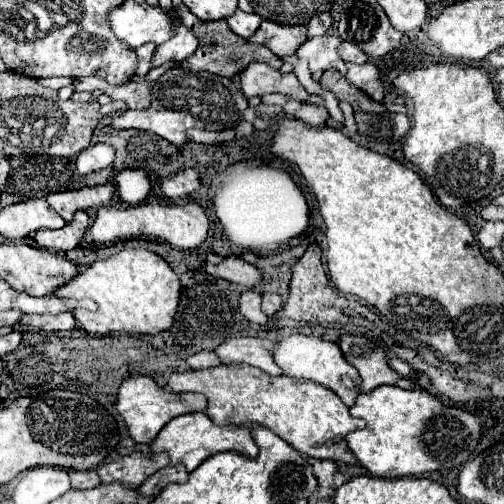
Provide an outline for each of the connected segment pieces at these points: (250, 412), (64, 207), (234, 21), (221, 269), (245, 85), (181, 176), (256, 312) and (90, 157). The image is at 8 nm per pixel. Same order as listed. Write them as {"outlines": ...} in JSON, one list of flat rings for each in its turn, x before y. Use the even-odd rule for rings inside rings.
{"outlines":[[[222,364,208,370,190,370,182,374,172,374,168,388,172,392,200,392,208,398,206,414,216,420,216,424,260,424,276,432,298,452,318,458,334,460,344,464,356,464,350,448,342,444,346,434,364,428,364,420,352,418,344,402,322,388,320,384,308,380,296,380,290,376,268,376,262,370,248,364]],[[102,184,102,186,68,190,68,192,54,192,54,194,48,194,46,200,66,222,70,222,74,212,78,210,106,206,112,198,112,192,114,192,112,184]],[[236,10,230,18,226,18,226,22,228,22,230,30,236,32,238,36,250,38,250,36,258,30,262,18,260,18,258,14,246,14,246,12,242,12,242,10]],[[226,256,220,264,204,264,204,272,216,276,216,278,224,278,228,282,234,284,242,284,242,286,256,286,260,282,260,272,258,268,254,268,252,264,240,260,238,256]],[[252,62,240,74,240,80,242,80,242,92,246,98,282,92,298,102,306,102,310,96,294,74,284,74,280,70,274,70,264,62]],[[186,168,174,176,166,176,162,180,162,192,164,196,168,198,182,198,182,196,188,196,192,192,196,192,200,188,200,176,198,176,198,170,194,168]],[[244,292,240,296,240,312,250,320,250,322,256,322,256,324,266,324,270,318,268,314,264,314,262,310,262,294,260,292]],[[98,142,98,144,92,144,78,154,76,168,82,176,86,176,90,172,108,168,112,164,112,160,114,160,114,148,106,142]]]}

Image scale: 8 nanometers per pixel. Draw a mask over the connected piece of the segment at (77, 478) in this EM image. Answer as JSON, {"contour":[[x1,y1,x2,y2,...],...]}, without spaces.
{"contour":[[72,470,70,480,72,480,72,488,78,488,78,490,96,488,100,484,100,476,98,476,96,470,84,470,84,472]]}

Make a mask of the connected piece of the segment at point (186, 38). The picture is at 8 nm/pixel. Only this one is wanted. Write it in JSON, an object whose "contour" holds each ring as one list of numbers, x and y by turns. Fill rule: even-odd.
{"contour":[[176,24,176,34,168,42,164,42,156,48,152,64,162,66,164,62,186,60,188,56,192,56,196,52,196,48,198,48,198,40,196,40,194,32,188,30,184,24]]}

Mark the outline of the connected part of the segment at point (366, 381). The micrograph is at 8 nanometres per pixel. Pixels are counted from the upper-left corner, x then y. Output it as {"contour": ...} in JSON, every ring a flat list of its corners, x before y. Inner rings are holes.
{"contour":[[342,336,340,338,340,350,344,352,344,358,360,372,362,376,362,392,374,390,382,384,400,386,406,390,414,390,416,384,412,380,400,378,386,360,386,352,376,346,372,340,364,336]]}

